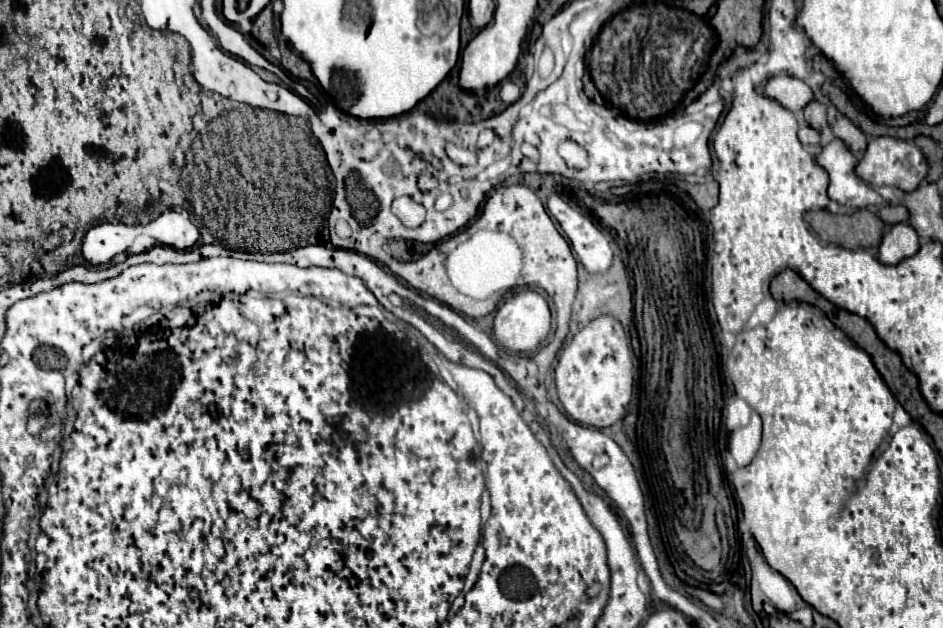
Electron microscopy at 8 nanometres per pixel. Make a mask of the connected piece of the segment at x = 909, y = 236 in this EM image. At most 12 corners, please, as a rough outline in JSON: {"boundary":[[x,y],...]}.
{"boundary":[[907,222],[885,232],[879,260],[897,264],[917,254],[917,232]]}

